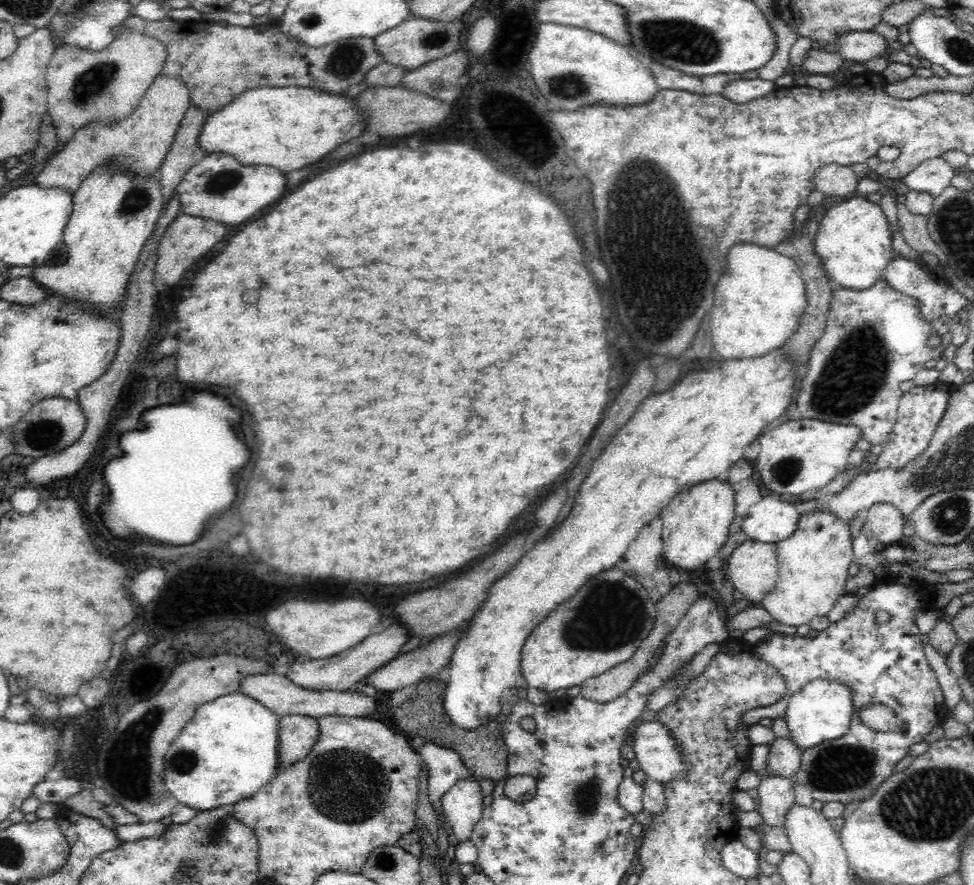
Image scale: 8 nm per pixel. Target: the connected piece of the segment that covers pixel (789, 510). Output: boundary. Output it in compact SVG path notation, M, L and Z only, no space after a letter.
M766 495L753 504L748 512L743 515L741 530L748 534L752 541L762 543L778 543L787 540L788 537L798 528L800 522L800 512L796 509L796 504L783 501L776 495Z

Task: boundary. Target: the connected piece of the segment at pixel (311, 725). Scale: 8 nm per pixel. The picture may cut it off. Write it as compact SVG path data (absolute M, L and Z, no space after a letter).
M302 715L279 718L277 742L277 767L274 776L304 760L319 735L319 726L315 718Z

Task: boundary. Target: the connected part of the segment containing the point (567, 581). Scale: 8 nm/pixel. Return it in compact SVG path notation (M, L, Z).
M781 349L759 358L721 361L720 364L718 372L687 375L666 389L668 392L654 392L645 398L632 420L612 438L608 448L594 462L568 516L556 526L556 530L529 547L510 572L490 584L482 606L474 612L461 639L455 642L447 664L449 679L444 689L442 711L452 724L463 731L478 730L482 718L501 715L505 694L529 688L521 669L522 648L537 628L536 624L540 625L546 616L550 617L566 600L573 598L590 578L614 569L626 555L630 542L637 540L642 528L661 516L662 510L678 492L722 477L737 460L742 459L742 450L759 435L760 430L782 416L795 389L794 363L788 356L783 356Z

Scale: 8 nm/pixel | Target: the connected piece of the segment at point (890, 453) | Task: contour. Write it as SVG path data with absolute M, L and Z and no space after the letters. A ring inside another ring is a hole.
M937 380L925 386L916 385L908 392L903 393L898 403L896 424L890 433L889 439L882 445L880 454L875 458L871 458L871 465L861 464L857 466L848 463L845 466L845 472L849 472L855 477L858 474L886 470L886 468L902 470L910 460L922 456L930 446L938 424L944 418L944 412L946 412L948 404L950 404L950 394L954 389L955 387L950 384Z

